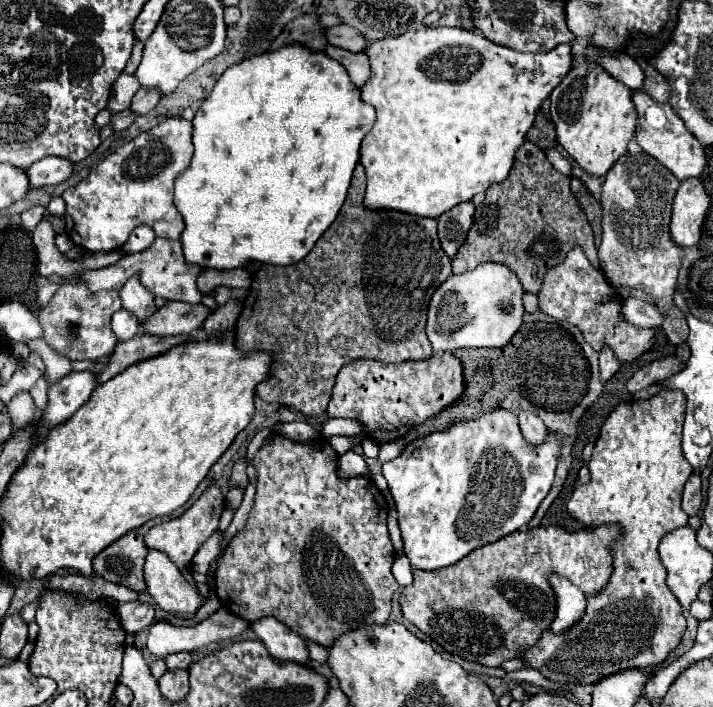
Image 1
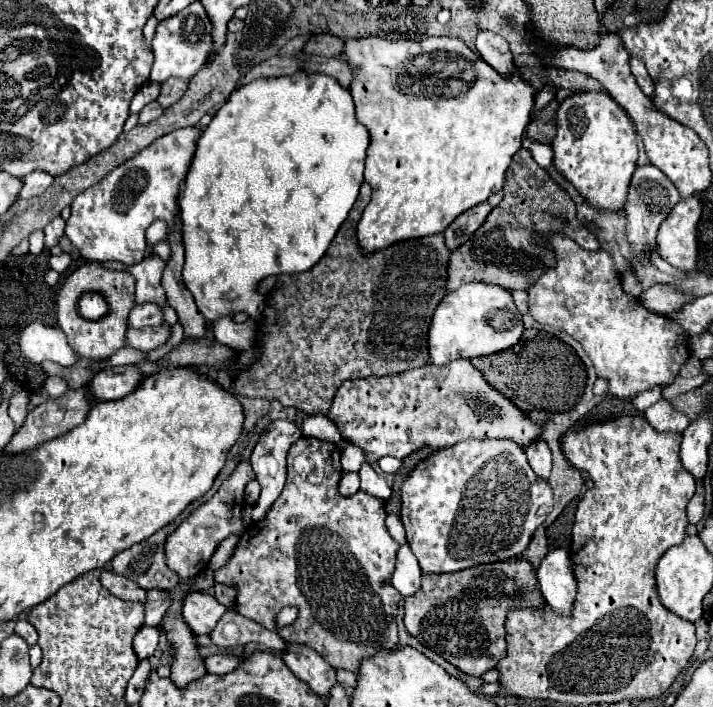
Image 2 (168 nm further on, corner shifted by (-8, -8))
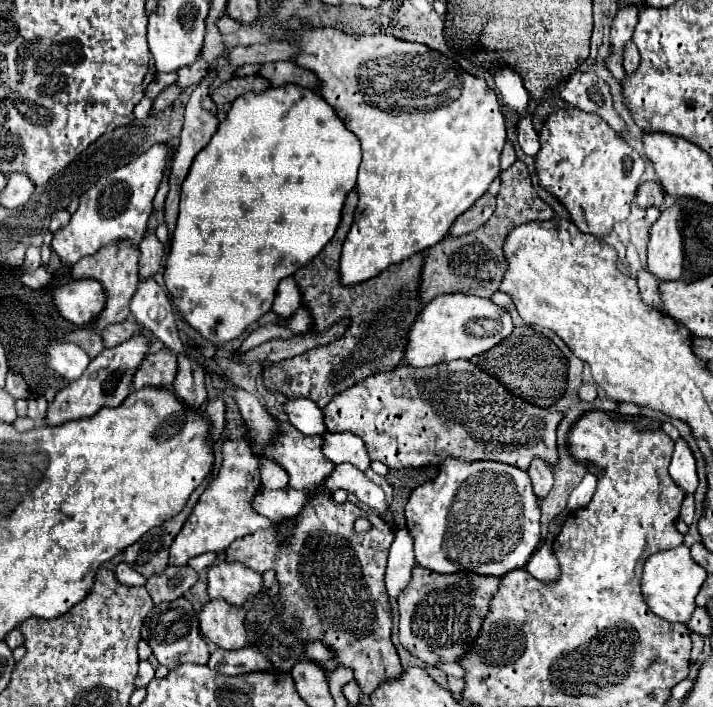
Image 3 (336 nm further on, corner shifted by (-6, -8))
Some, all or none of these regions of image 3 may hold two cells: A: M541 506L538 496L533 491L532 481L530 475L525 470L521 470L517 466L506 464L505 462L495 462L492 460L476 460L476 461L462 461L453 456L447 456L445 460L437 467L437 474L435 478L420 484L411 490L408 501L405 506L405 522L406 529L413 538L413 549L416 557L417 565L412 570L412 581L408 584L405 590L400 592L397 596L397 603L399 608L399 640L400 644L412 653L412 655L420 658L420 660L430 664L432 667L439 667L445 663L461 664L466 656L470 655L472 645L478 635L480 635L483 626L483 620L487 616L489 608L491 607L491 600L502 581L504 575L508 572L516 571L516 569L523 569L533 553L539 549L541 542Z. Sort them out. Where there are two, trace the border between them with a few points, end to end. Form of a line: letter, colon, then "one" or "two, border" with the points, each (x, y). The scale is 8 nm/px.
A: two, border (417, 565), (419, 564), (437, 573), (475, 571), (485, 575), (501, 577)

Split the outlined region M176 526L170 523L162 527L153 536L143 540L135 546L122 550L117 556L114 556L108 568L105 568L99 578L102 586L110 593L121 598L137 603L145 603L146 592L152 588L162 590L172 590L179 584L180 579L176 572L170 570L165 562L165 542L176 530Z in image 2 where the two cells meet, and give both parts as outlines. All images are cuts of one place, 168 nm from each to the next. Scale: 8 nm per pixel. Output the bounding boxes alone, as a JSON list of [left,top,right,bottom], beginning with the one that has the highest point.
[[108,523,180,591],[99,568,146,603]]

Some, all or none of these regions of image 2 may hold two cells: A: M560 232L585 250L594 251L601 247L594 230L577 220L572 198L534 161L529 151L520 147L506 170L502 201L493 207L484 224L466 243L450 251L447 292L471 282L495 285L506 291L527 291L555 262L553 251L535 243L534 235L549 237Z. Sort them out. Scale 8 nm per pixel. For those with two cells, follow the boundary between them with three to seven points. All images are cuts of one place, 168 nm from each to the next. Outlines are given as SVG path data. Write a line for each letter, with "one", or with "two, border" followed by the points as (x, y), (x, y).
A: one

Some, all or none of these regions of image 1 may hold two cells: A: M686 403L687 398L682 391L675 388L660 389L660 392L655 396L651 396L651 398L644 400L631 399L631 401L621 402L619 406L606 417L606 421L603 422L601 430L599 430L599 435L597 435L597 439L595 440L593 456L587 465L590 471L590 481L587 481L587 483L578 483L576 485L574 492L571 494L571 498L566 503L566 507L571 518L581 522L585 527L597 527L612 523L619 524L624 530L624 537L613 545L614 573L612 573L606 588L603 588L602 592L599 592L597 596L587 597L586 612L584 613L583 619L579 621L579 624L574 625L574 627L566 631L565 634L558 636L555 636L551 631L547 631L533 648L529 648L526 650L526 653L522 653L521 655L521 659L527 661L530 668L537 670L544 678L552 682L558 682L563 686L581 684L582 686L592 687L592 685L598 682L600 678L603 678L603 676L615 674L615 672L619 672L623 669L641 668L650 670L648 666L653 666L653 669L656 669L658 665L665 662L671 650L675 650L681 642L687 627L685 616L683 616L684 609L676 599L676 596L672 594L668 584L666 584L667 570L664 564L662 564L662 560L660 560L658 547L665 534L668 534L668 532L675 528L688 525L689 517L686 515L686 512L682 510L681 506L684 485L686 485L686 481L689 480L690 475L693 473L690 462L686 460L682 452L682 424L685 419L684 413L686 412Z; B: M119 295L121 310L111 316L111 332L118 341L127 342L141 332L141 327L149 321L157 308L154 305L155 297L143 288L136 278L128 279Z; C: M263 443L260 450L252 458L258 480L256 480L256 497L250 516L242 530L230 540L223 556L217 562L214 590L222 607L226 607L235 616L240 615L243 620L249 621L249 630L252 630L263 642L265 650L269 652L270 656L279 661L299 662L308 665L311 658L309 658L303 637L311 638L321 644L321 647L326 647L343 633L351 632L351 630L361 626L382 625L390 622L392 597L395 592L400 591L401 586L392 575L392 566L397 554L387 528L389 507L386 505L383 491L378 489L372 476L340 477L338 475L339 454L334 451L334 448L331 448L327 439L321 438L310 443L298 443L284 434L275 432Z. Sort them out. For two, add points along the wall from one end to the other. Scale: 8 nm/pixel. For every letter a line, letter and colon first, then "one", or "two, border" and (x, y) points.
A: one
B: two, border (121, 309), (125, 309), (132, 314), (141, 326)
C: two, border (249, 622), (264, 616), (273, 616), (302, 637)

